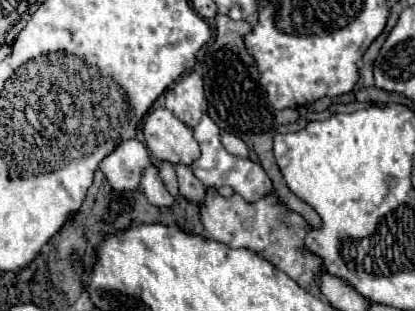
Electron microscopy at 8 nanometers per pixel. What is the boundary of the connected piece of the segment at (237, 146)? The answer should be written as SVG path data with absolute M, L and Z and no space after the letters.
M222 133L222 145L224 145L224 149L228 151L228 153L232 153L232 155L240 155L240 157L248 157L248 145L242 141L242 139L238 139L236 135L232 135L232 133Z

